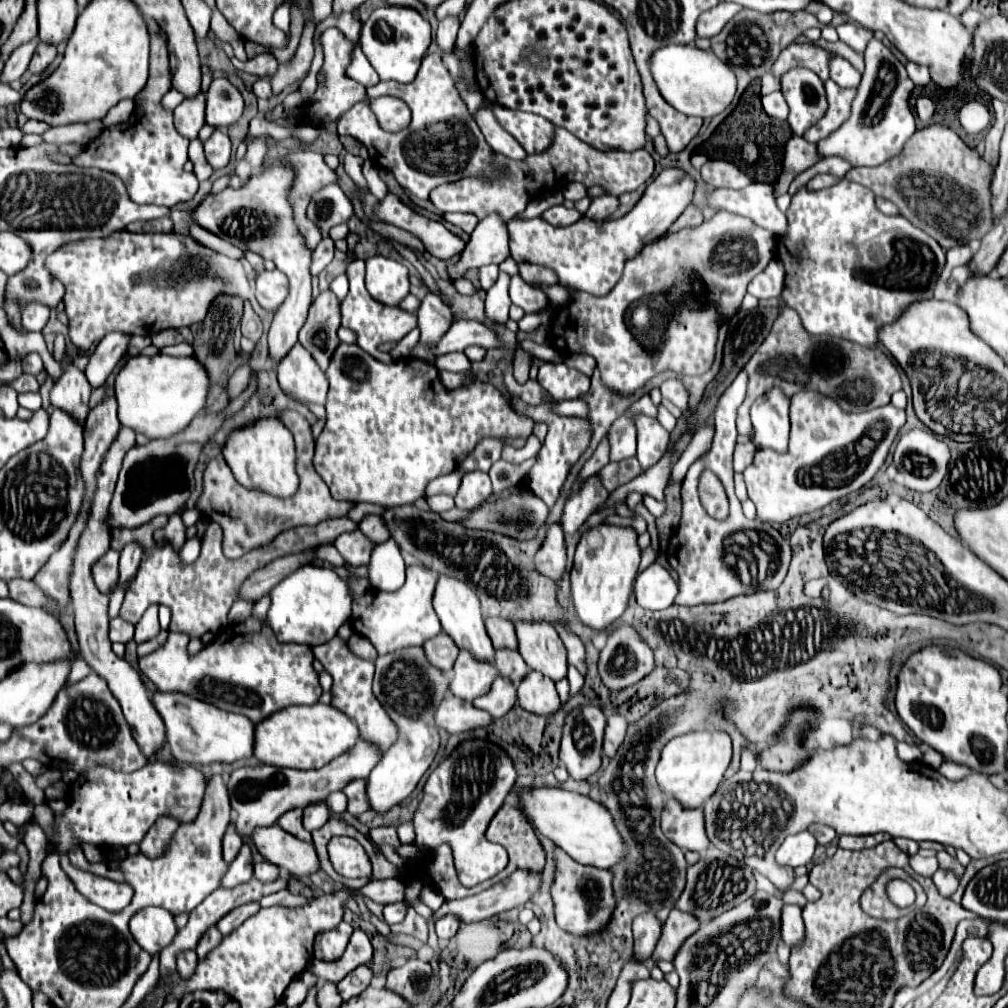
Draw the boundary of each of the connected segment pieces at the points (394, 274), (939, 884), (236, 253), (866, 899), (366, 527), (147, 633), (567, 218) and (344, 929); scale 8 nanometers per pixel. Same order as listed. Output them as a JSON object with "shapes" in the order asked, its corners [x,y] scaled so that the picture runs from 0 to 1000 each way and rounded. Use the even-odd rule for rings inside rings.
{"shapes":[[[[370,253],[362,259],[364,263],[364,289],[370,297],[382,303],[396,303],[396,299],[406,291],[406,269],[402,263]]],[[[932,862],[924,872],[926,872],[926,876],[928,876],[930,884],[932,884],[936,890],[943,890],[943,888],[947,886],[949,878],[951,878],[949,870],[947,870],[945,866],[938,864],[938,862]]],[[[189,219],[189,221],[186,223],[186,227],[188,227],[186,233],[188,233],[191,239],[195,239],[199,245],[209,247],[209,249],[219,251],[219,253],[225,253],[225,255],[231,255],[231,257],[239,257],[239,255],[241,255],[236,245],[231,245],[231,243],[227,243],[225,239],[217,237],[215,233],[211,233],[209,229],[205,229],[203,225],[199,227],[197,223],[193,223],[193,219]]],[[[888,860],[876,864],[876,868],[854,888],[854,900],[856,900],[856,904],[862,906],[864,910],[870,910],[870,912],[890,912],[890,910],[894,910],[894,908],[898,908],[898,906],[902,906],[906,902],[916,900],[916,896],[918,896],[918,884],[914,882],[914,878],[908,872],[904,872],[896,862],[888,862]],[[888,870],[900,874],[908,882],[908,886],[910,886],[910,894],[904,900],[900,900],[900,902],[894,902],[894,900],[890,902],[880,892],[880,876],[884,872],[888,872]]],[[[362,511],[362,515],[356,519],[356,527],[364,531],[370,539],[380,539],[386,535],[386,527],[376,511]]],[[[150,600],[146,604],[146,608],[142,608],[140,616],[134,620],[134,638],[144,638],[146,634],[152,634],[160,624],[158,624],[158,616],[156,616],[156,602],[158,600]]],[[[553,203],[553,205],[543,207],[537,215],[539,215],[541,219],[545,219],[547,223],[551,223],[551,225],[566,223],[566,221],[570,221],[570,219],[576,217],[576,213],[574,213],[572,207],[563,207],[563,205],[559,205],[559,203]]],[[[336,916],[336,920],[328,922],[328,924],[320,924],[313,930],[313,943],[311,947],[314,951],[320,951],[320,953],[332,953],[340,947],[344,936],[346,936],[346,930],[350,926],[350,920],[346,916]]]]}

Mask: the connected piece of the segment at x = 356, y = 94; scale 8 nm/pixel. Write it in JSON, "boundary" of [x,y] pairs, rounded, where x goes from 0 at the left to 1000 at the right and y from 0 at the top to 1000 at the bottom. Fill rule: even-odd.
{"boundary":[[[329,27],[320,31],[316,35],[316,43],[318,43],[318,49],[320,49],[320,66],[318,66],[318,72],[320,72],[320,82],[314,86],[314,90],[307,96],[305,104],[301,106],[299,104],[299,110],[303,112],[303,116],[307,118],[316,118],[318,124],[326,124],[326,122],[332,122],[344,108],[348,108],[354,100],[358,100],[358,96],[362,94],[362,86],[350,78],[344,76],[342,68],[346,64],[346,57],[348,57],[348,49],[352,47],[352,43],[344,41],[342,35],[336,31],[336,29]]]}

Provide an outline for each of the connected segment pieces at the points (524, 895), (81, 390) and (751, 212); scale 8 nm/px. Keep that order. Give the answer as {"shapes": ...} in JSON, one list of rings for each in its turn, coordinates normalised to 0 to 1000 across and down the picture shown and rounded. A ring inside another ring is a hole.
{"shapes":[[[[511,864],[499,876],[493,876],[471,890],[463,890],[455,894],[441,894],[438,902],[430,906],[428,914],[432,916],[439,908],[451,908],[457,916],[485,912],[497,904],[505,904],[509,900],[521,898],[523,892],[535,882],[535,876],[537,876],[535,866]]],[[[64,350],[59,360],[63,362],[63,372],[53,380],[49,396],[55,404],[66,408],[68,412],[74,412],[74,416],[82,420],[88,410],[86,400],[90,382],[86,380],[84,370],[72,362],[72,354],[68,350]]],[[[747,182],[735,189],[729,188],[709,188],[699,195],[699,201],[711,211],[711,209],[725,209],[737,215],[743,215],[749,223],[765,229],[769,235],[775,235],[777,229],[781,229],[781,215],[771,207],[769,203],[769,195],[767,191],[767,184],[765,182]]]]}

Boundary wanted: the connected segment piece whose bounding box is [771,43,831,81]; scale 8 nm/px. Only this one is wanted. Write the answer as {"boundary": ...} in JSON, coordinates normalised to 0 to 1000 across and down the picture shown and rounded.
{"boundary":[[[785,43],[781,49],[775,51],[773,59],[769,61],[769,66],[765,66],[765,74],[775,78],[777,72],[781,72],[787,66],[799,66],[809,70],[816,80],[822,78],[822,61],[824,53],[813,49],[813,47],[805,47],[805,45],[791,45]]]}

